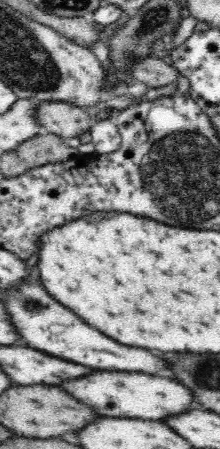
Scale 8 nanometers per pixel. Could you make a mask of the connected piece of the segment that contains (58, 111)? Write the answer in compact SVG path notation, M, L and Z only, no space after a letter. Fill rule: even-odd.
M42 100L39 105L38 116L46 130L62 139L80 137L82 133L91 131L92 115L86 113L82 107L68 105L65 102L48 102Z

